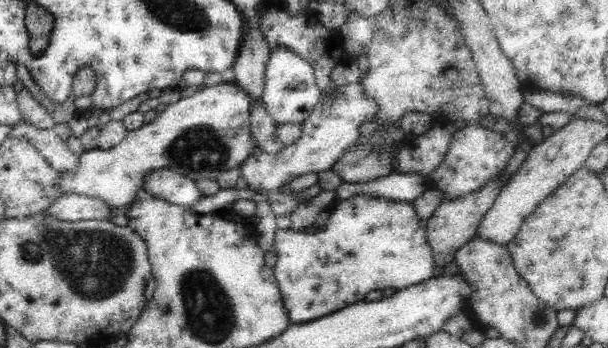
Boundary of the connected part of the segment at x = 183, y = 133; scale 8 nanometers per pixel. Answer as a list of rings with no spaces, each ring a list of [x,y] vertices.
[[[221,83],[205,86],[194,95],[179,98],[179,101],[169,104],[164,110],[156,113],[153,121],[150,121],[136,129],[128,131],[125,137],[111,149],[105,150],[99,147],[85,150],[78,159],[77,169],[74,172],[60,173],[60,195],[76,193],[95,199],[102,199],[112,209],[123,207],[135,201],[137,191],[143,190],[145,175],[158,169],[175,169],[186,175],[189,179],[216,180],[223,171],[240,167],[243,161],[258,152],[257,142],[251,133],[250,122],[250,95],[237,83]]]

